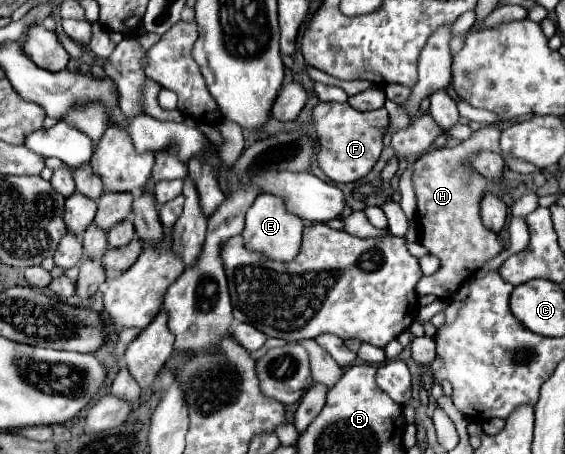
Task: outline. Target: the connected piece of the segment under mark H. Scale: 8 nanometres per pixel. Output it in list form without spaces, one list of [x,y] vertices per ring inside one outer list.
[[[491,124],[475,132],[471,140],[465,140],[455,148],[431,150],[419,156],[419,160],[413,164],[419,244],[427,248],[429,254],[441,260],[439,272],[417,282],[417,294],[433,294],[437,298],[449,300],[459,292],[459,286],[467,282],[467,278],[471,278],[483,264],[487,264],[499,252],[503,252],[505,240],[499,234],[487,230],[481,222],[479,206],[487,188],[487,180],[471,164],[471,154],[503,154],[499,146],[499,134],[501,132]]]

